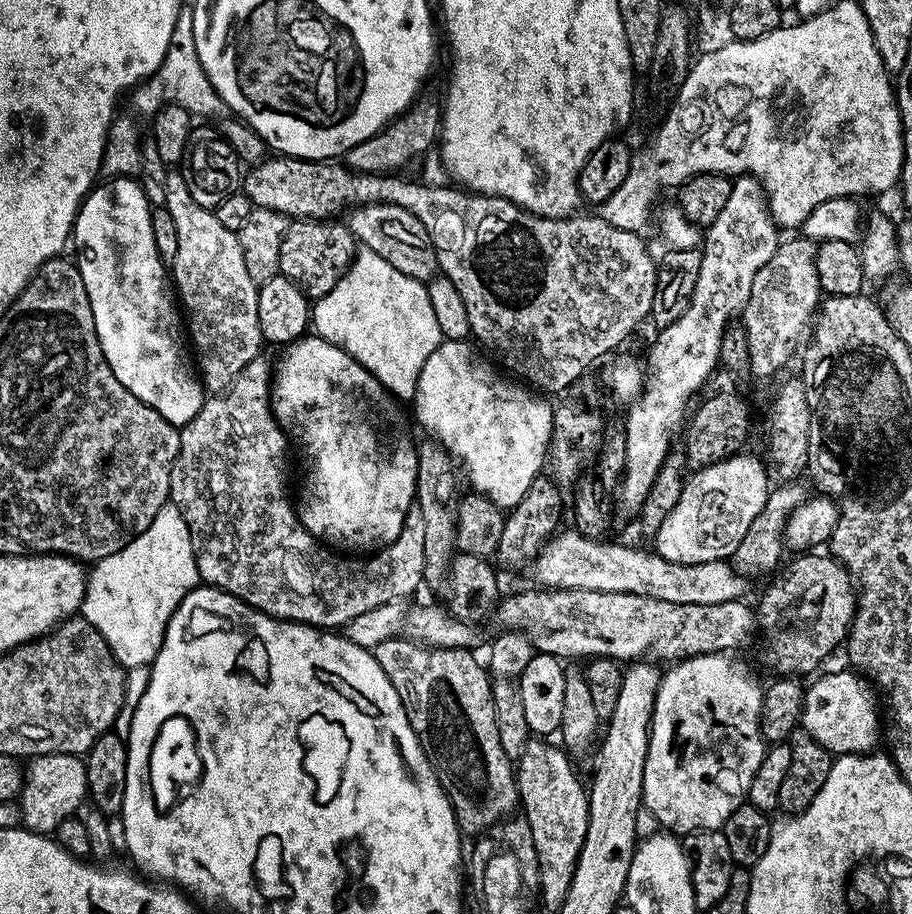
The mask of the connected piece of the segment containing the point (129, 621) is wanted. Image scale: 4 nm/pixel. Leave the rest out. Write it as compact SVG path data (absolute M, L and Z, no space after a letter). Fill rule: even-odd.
M169 502L162 506L162 510L158 510L154 522L150 522L150 526L146 526L146 530L135 536L129 544L122 546L118 554L110 554L91 565L86 576L84 601L80 603L79 615L90 622L90 626L94 626L94 630L107 642L121 668L148 668L162 646L164 631L176 613L176 607L200 583L186 518L182 518L176 505Z

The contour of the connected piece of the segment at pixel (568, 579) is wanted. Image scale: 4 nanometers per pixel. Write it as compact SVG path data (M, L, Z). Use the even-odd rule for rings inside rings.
M575 530L561 531L541 548L530 565L530 572L536 575L537 585L545 589L581 588L582 590L598 590L599 592L629 592L642 594L650 598L658 598L662 602L675 604L693 604L694 606L710 606L713 602L730 602L741 599L745 594L745 577L741 576L728 560L711 560L701 564L679 564L656 555L655 551L643 552L640 548L627 548L624 544L604 544L603 539L591 540Z

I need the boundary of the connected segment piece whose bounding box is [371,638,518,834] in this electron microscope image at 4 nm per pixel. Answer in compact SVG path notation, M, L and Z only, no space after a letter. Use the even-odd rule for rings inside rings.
M403 638L378 642L371 653L378 666L382 666L386 678L390 678L390 686L398 690L406 718L454 810L454 818L461 833L480 834L511 817L518 808L514 764L509 760L506 750L502 750L502 742L498 742L492 697L493 681L487 667L481 661L479 664L469 649L428 648L425 644L415 644L413 640Z

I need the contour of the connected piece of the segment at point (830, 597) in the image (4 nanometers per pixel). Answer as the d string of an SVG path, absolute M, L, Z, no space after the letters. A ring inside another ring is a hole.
M812 550L807 554L797 555L780 576L760 596L758 616L761 621L768 624L780 624L772 632L772 664L777 668L779 675L784 678L804 678L807 672L815 673L820 663L845 643L852 619L856 613L858 592L854 587L853 577L848 575L847 568L831 554L819 556L819 551Z

